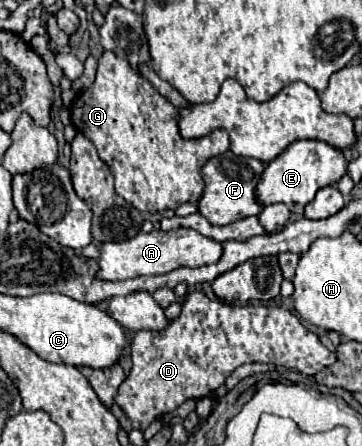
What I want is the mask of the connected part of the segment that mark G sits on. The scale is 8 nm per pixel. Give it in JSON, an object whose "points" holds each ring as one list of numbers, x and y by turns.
{"points":[[111,51,101,55,95,83,71,105,75,129,97,147,99,157,115,177,115,191,141,213,177,209,187,201,197,203,205,189,201,177,203,163,229,149,225,129,217,129,201,139,183,139,171,111,175,107,147,79,135,75,127,59]]}

